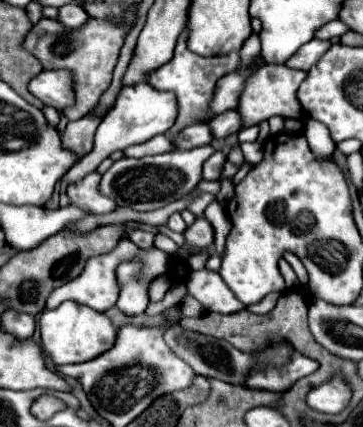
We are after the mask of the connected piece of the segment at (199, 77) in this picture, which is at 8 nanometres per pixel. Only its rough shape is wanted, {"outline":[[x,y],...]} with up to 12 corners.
{"outline":[[187,49],[147,83],[177,97],[177,121],[167,135],[205,123],[215,83],[237,69],[239,51],[201,57]]}

